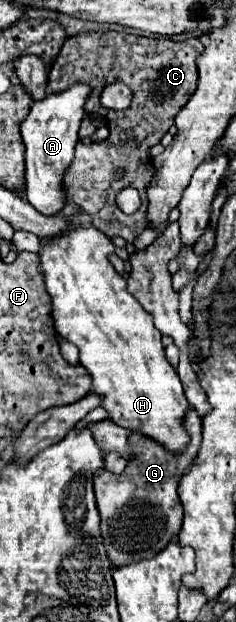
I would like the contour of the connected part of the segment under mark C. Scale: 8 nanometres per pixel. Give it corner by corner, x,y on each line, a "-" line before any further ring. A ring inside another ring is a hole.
115,31
79,33
65,41
61,55
49,69
49,93
61,93
61,89
69,89
71,83
87,83
91,93
87,97
85,111
89,115
103,117
107,123
107,141
77,145
73,165
65,177
67,197
89,213
93,217
93,225
107,237
119,235
127,243
133,243
135,235
147,227
147,185
155,175
149,147
161,141
161,137
173,125
175,115
195,93
195,59
201,55
201,51
203,43
195,37
176,42
135,35
115,37
-
137,43
143,43
143,47
-
111,81
121,81
133,91
133,101
125,111
111,111
99,103
103,87
-
125,187
135,187
141,195
141,207
133,215
125,215
115,203
115,195

